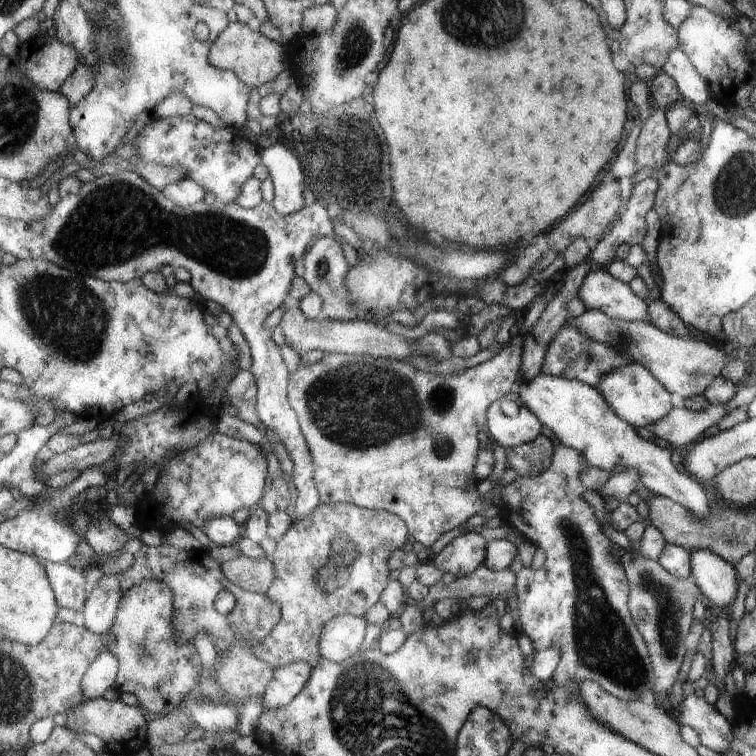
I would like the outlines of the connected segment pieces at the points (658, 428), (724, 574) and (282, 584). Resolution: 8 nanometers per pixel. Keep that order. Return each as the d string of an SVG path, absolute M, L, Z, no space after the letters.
M726 403L710 404L709 408L692 411L682 407L672 407L663 414L661 420L647 426L657 439L666 440L673 449L684 452L695 443L706 428L717 424L727 414Z
M707 549L689 552L689 574L702 597L721 611L736 597L734 567Z
M320 502L313 514L293 523L271 556L276 577L267 596L279 603L282 618L255 654L275 668L296 662L315 666L322 658L320 644L327 622L339 615L363 617L379 600L389 576L385 560L405 542L405 525L390 512L347 502Z

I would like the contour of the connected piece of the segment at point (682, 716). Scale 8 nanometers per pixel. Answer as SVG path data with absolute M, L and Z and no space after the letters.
M696 695L683 697L677 708L677 721L679 725L689 725L699 735L701 746L723 755L723 750L731 744L730 723L713 705L707 704L703 698Z

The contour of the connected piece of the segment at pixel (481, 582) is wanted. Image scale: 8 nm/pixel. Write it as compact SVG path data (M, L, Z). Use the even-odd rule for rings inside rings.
M481 564L467 576L459 577L447 586L439 581L428 586L427 595L420 600L420 606L417 608L423 613L424 610L431 608L435 602L443 598L467 599L489 594L494 594L494 596L505 594L507 598L513 598L515 596L514 582L514 573L508 567L493 572Z

